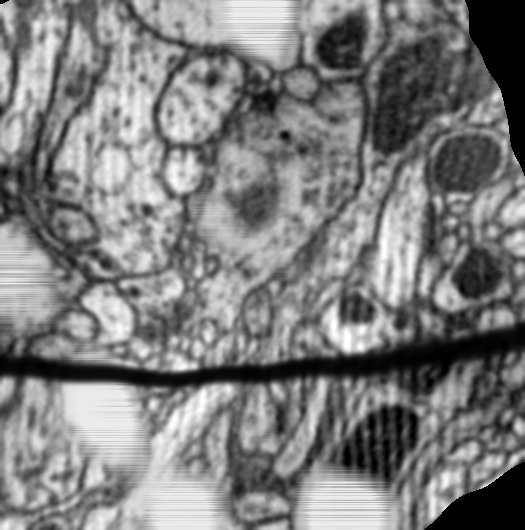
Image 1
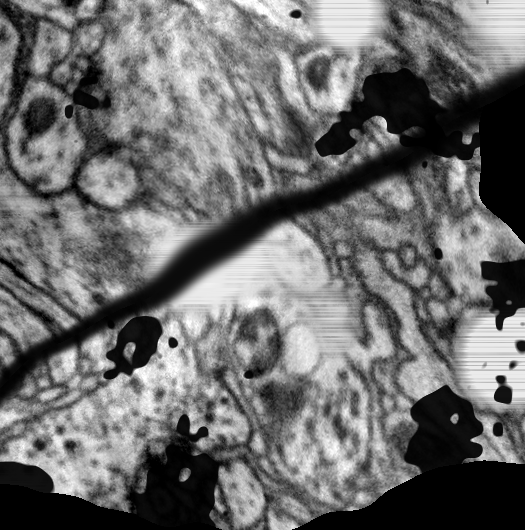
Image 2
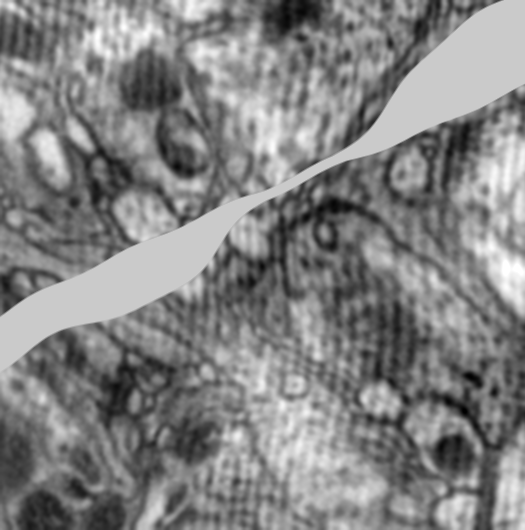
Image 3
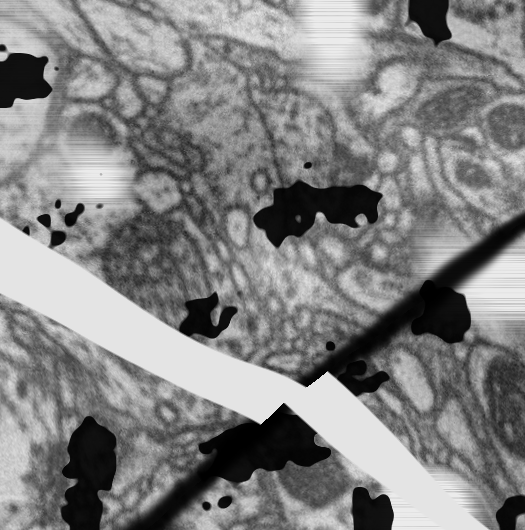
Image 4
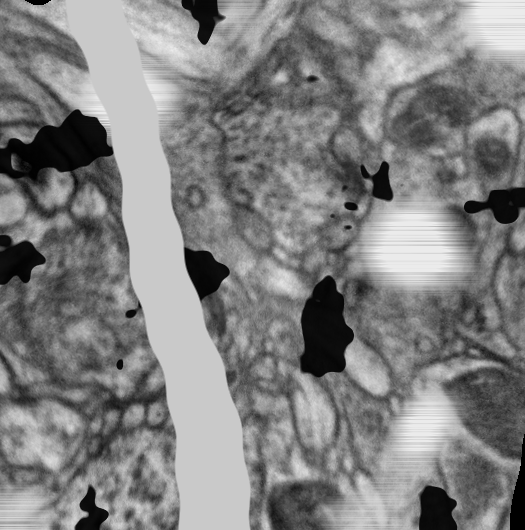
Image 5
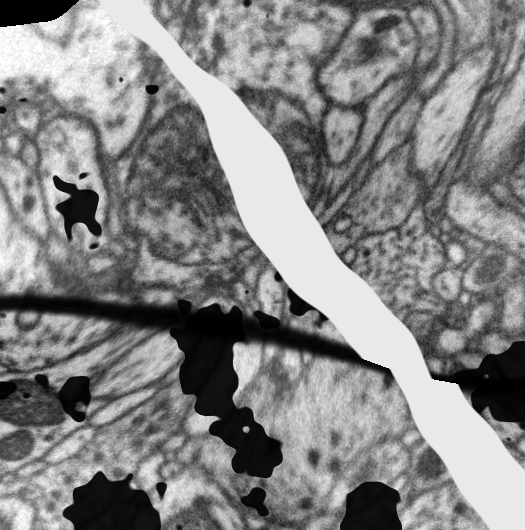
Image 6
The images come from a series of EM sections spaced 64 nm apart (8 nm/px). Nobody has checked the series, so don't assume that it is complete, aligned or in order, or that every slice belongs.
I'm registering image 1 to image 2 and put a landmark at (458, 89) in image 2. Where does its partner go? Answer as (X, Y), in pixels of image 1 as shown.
(422, 378)

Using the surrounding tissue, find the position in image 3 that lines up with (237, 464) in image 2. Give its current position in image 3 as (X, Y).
(199, 17)

